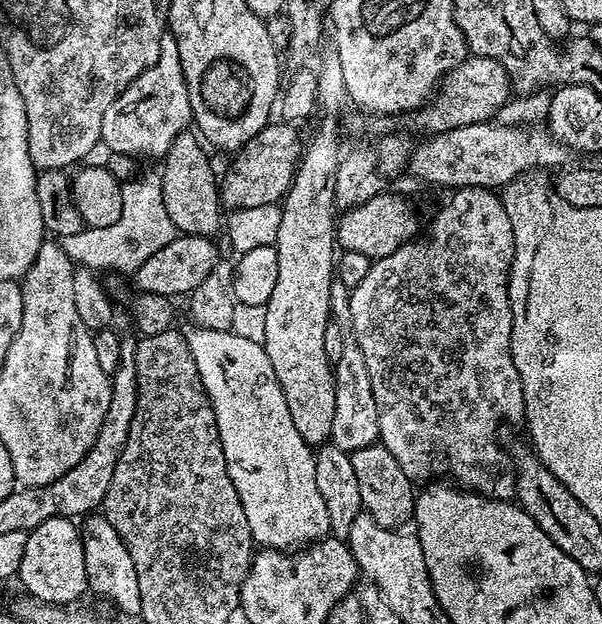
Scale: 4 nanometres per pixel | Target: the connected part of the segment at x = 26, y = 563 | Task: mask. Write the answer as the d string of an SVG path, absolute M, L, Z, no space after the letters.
M48 518L48 522L40 522L40 526L33 528L26 538L24 558L20 558L16 580L30 591L27 593L33 599L48 605L70 606L75 603L73 600L87 595L84 546L79 525L73 519Z

